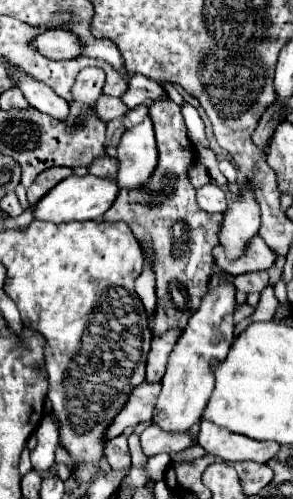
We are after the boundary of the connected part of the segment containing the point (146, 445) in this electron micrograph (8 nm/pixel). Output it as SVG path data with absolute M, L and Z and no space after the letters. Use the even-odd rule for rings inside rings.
M151 425L141 433L141 449L145 457L153 457L157 453L177 453L187 449L189 445L191 445L191 437L187 433L179 433L179 435L165 433L157 425Z

